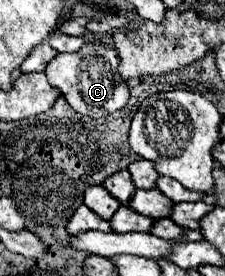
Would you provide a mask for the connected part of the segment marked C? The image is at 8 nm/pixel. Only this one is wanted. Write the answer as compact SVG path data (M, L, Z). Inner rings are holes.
M85 43L77 53L59 53L45 69L45 75L53 87L61 91L67 103L89 117L107 117L125 107L129 101L129 87L117 71L119 55L113 47L103 43Z

